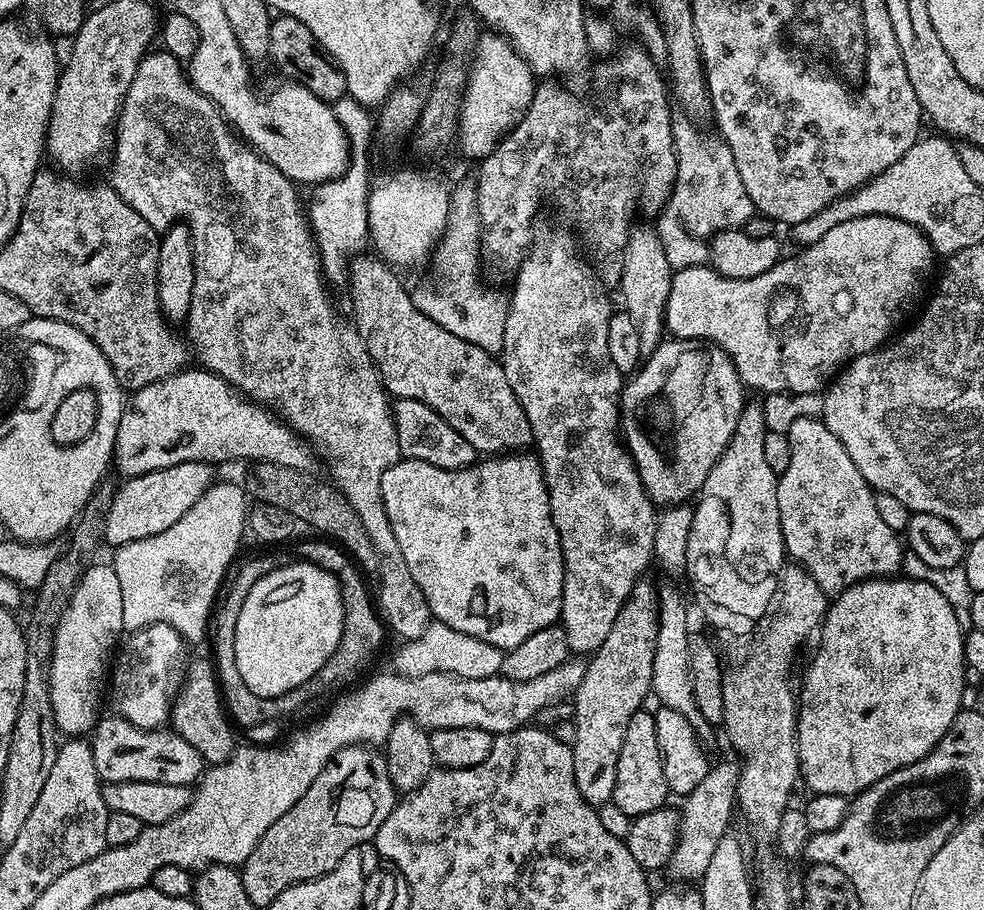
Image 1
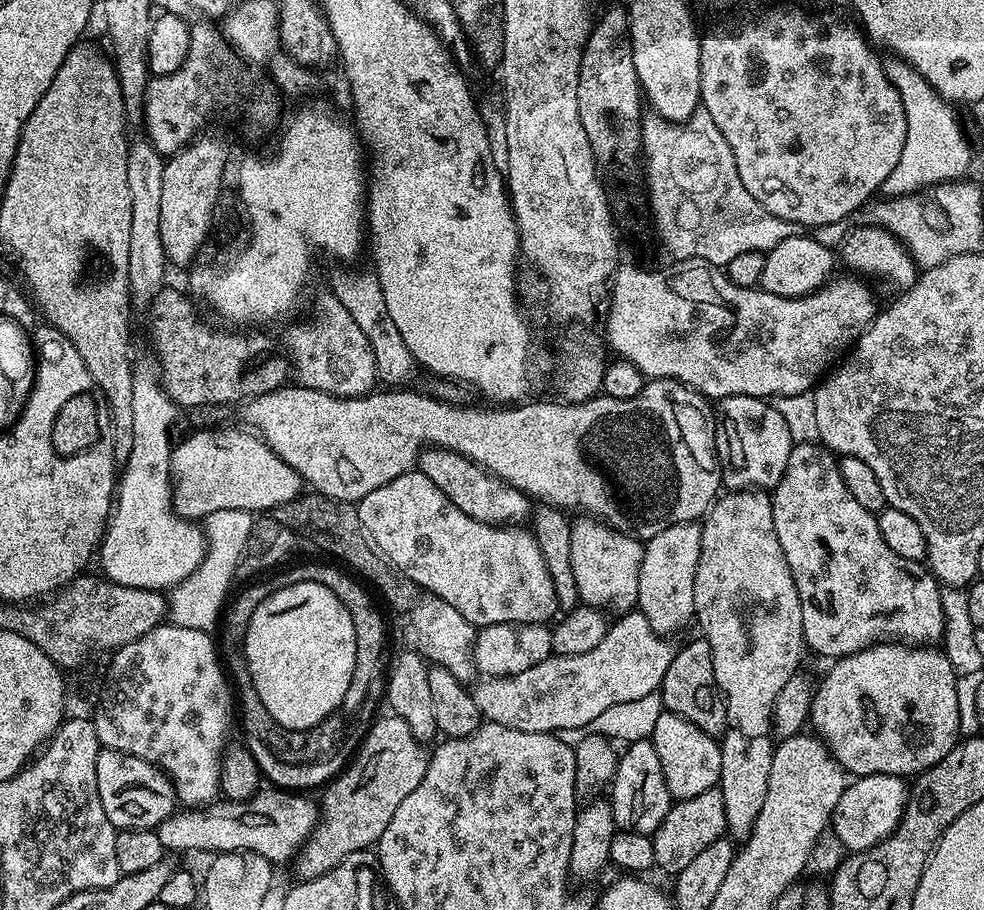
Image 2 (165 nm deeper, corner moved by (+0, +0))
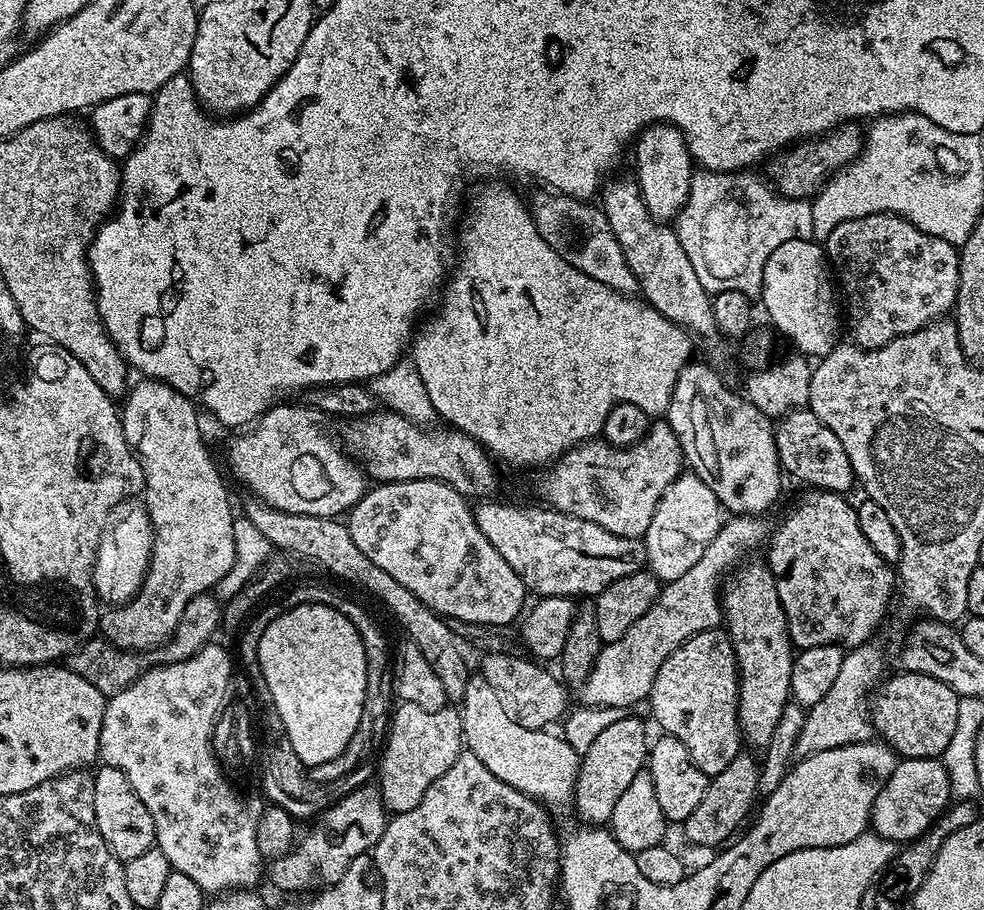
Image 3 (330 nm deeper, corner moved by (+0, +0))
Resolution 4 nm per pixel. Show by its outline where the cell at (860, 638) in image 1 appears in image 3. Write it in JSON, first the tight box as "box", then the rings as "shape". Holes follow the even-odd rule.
{"box":[870,672,960,760],"shape":[[[897,672],[897,676],[889,675],[871,693],[870,719],[875,735],[897,757],[905,760],[940,758],[953,737],[954,726],[957,725],[960,697],[954,690],[950,690],[950,686],[946,686],[946,682],[938,682],[938,678],[917,672]]]}

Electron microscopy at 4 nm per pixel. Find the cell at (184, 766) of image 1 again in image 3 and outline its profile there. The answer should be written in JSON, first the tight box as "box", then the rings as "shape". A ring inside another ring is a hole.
{"box":[92,766,156,862],"shape":[[[100,766],[100,769],[95,769],[92,781],[94,782],[94,818],[96,825],[106,842],[106,846],[112,848],[113,854],[123,862],[130,858],[138,858],[138,854],[142,854],[147,848],[153,847],[156,843],[154,818],[150,818],[150,810],[146,810],[146,806],[142,806],[138,794],[134,794],[130,782],[126,782],[126,774],[122,774],[122,770],[117,768]]]}

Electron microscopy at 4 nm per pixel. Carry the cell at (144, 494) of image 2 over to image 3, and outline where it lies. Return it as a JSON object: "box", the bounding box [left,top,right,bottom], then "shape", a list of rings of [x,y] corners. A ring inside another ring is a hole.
{"box":[98,378,234,650],"shape":[[[140,378],[140,381],[131,385],[126,399],[122,404],[122,419],[124,422],[124,437],[132,451],[140,459],[140,465],[144,471],[144,490],[142,493],[142,503],[148,509],[149,520],[152,523],[152,556],[148,564],[148,572],[145,574],[144,583],[139,588],[139,592],[133,596],[127,603],[121,603],[113,607],[113,612],[105,611],[98,625],[99,631],[106,637],[108,643],[115,644],[116,647],[125,650],[152,650],[164,643],[171,636],[172,632],[178,626],[182,616],[182,610],[186,610],[186,602],[198,594],[215,589],[218,581],[223,578],[234,564],[234,513],[232,513],[232,504],[228,501],[228,488],[224,485],[224,480],[220,477],[220,472],[216,469],[214,461],[208,457],[208,448],[204,445],[204,436],[200,433],[200,420],[196,417],[198,408],[187,396],[183,396],[178,390],[171,388],[169,384],[163,384],[160,380],[151,378]]]}

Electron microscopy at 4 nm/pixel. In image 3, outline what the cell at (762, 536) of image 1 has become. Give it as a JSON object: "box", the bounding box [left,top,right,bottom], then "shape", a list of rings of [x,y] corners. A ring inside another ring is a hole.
{"box":[722,563,794,750],"shape":[[[767,563],[748,564],[745,568],[739,568],[722,584],[722,624],[734,646],[736,670],[740,674],[740,730],[747,743],[749,740],[754,747],[764,750],[774,734],[774,726],[778,726],[778,718],[782,718],[782,710],[790,703],[790,670],[794,659],[794,645],[788,636],[788,619],[782,610],[776,579]]]}

